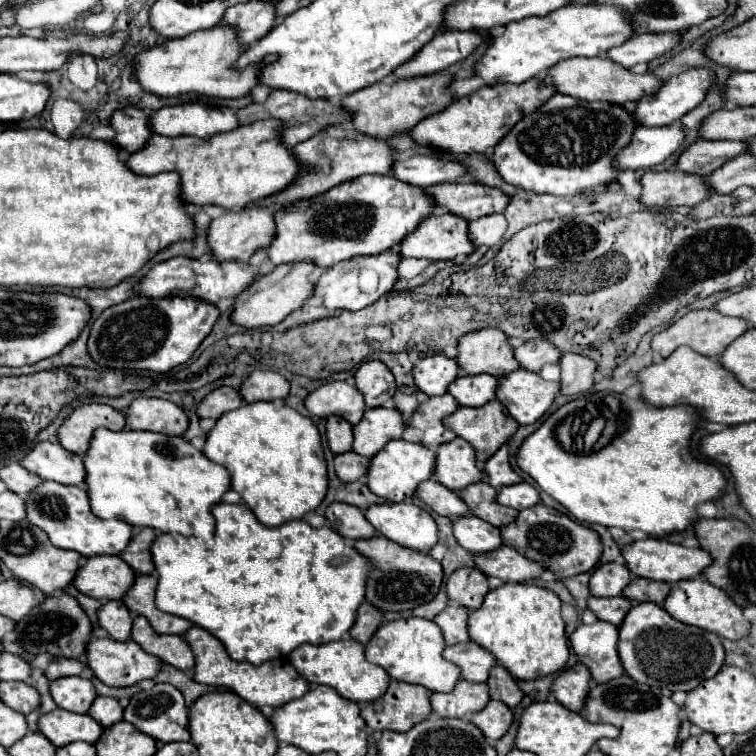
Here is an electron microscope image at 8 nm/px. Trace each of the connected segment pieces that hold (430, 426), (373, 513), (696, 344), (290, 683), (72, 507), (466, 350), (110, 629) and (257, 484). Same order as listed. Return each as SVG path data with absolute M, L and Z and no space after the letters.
M450 394L432 396L416 408L408 426L418 428L422 432L422 444L424 446L436 448L436 446L440 446L444 442L450 442L454 438L452 432L444 430L442 418L452 414L456 408L458 408L456 400Z
M412 502L374 504L366 518L384 538L418 552L428 552L438 540L434 518Z
M692 310L686 316L682 316L680 320L676 320L672 326L668 326L666 330L658 332L652 338L652 350L666 358L670 356L678 346L690 346L694 352L710 356L710 358L718 358L726 346L730 342L734 342L742 332L748 330L748 322L740 320L740 318L730 318L724 314L716 314L716 310Z
M192 626L192 630L188 630L184 634L184 640L188 642L192 654L194 654L194 682L198 684L208 684L208 686L224 686L232 692L236 692L240 698L244 698L246 702L250 702L256 708L262 706L272 706L278 708L294 698L300 698L308 692L308 682L304 682L304 678L300 678L300 674L296 674L296 670L292 670L292 664L286 658L276 658L276 660L268 660L260 666L254 666L250 662L234 662L232 658L228 658L224 646L212 638L206 630L200 630L198 626Z
M42 482L36 486L26 498L26 518L30 524L44 530L52 542L52 546L62 550L74 550L86 558L98 554L120 554L124 546L128 546L128 538L132 538L132 526L116 520L96 518L88 510L88 496L80 486L66 486L56 482Z
M484 328L464 334L458 340L456 362L468 376L490 374L494 378L502 378L504 374L520 368L520 364L512 358L508 336L498 328Z
M120 600L106 602L98 608L98 624L114 640L128 640L128 626L132 626L132 614Z
M252 402L222 414L206 434L204 456L230 472L230 488L242 496L242 502L264 526L280 526L288 520L300 520L306 512L320 506L328 490L328 470L320 446L320 432L314 422L296 410L272 402Z

